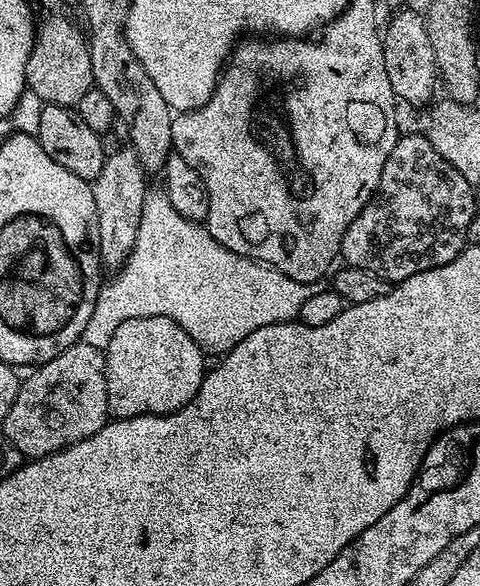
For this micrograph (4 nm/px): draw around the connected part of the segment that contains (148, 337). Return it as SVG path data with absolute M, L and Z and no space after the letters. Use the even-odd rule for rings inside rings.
M168 315L139 317L138 319L123 321L119 325L119 329L115 329L111 341L103 350L105 352L105 380L107 381L107 393L109 394L109 410L119 419L129 419L132 415L170 415L171 413L175 413L179 409L183 409L196 397L201 388L201 382L205 380L207 370L207 364L205 364L205 359L207 359L206 352L201 350L200 345L181 326L175 321L171 321Z

